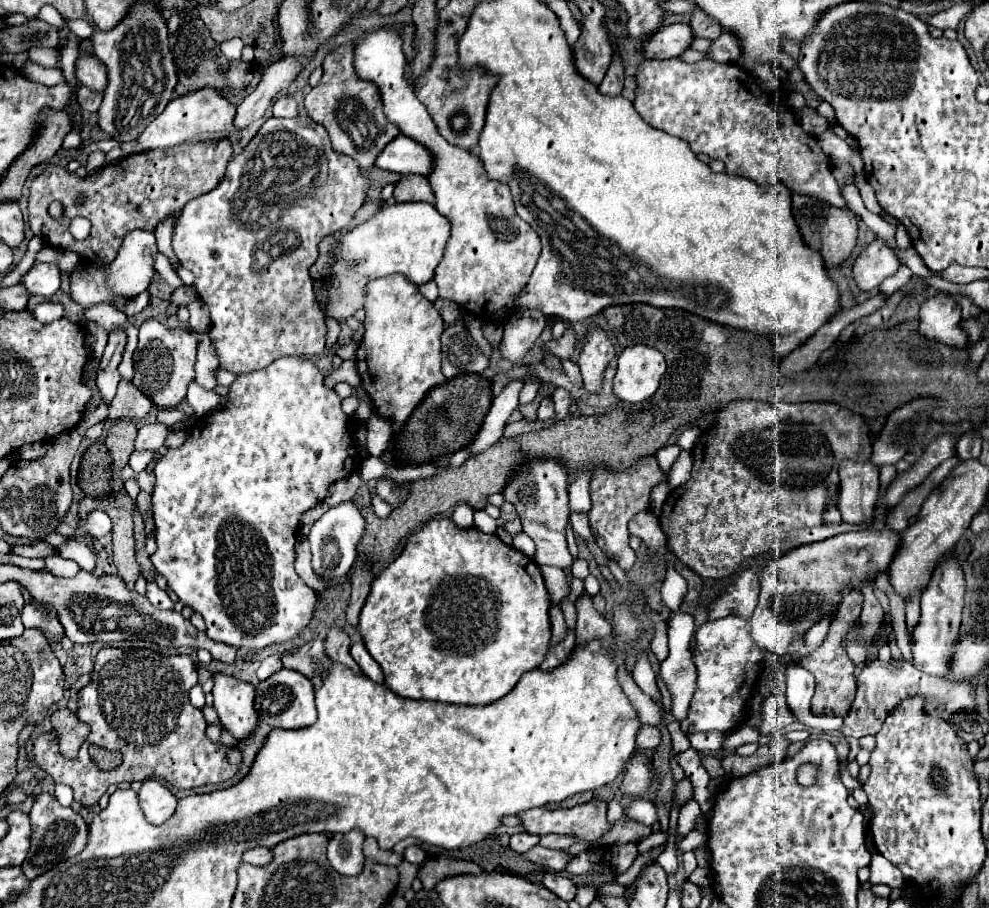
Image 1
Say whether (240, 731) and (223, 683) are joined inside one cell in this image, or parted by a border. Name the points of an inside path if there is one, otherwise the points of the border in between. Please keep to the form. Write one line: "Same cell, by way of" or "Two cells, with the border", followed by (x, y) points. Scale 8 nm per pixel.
Same cell, by way of (224, 714)

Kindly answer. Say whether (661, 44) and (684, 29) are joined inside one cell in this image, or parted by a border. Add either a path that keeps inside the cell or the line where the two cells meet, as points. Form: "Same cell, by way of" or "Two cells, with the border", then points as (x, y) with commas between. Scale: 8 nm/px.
Same cell, by way of (666, 42)

